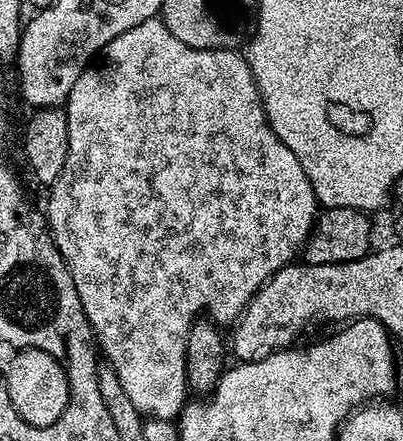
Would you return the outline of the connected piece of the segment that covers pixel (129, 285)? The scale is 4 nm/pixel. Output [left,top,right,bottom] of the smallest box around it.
[44,18,320,420]

